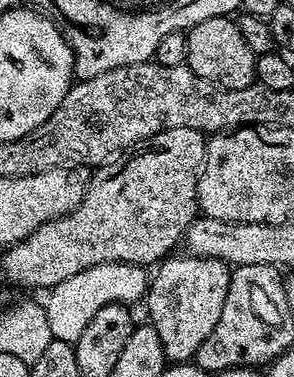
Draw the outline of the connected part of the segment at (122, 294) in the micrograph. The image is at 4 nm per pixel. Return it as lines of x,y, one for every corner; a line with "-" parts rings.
106,262
98,266
90,266
90,270
81,270
66,282
58,282
47,293
48,300
43,301
46,318
50,322
50,334
53,340
61,340
75,345
78,338
82,338
82,330
86,330
90,318
102,310
102,306
123,304
133,306
145,299
150,283
150,276
139,264
123,264
122,262

